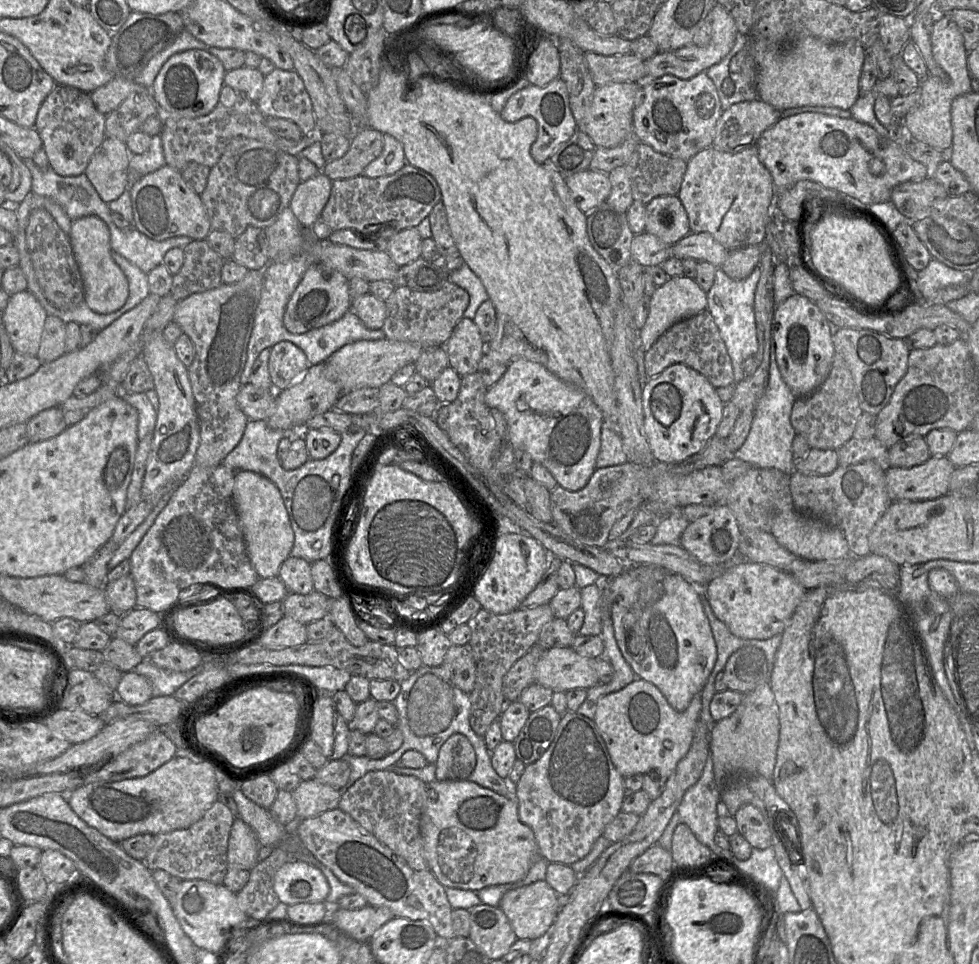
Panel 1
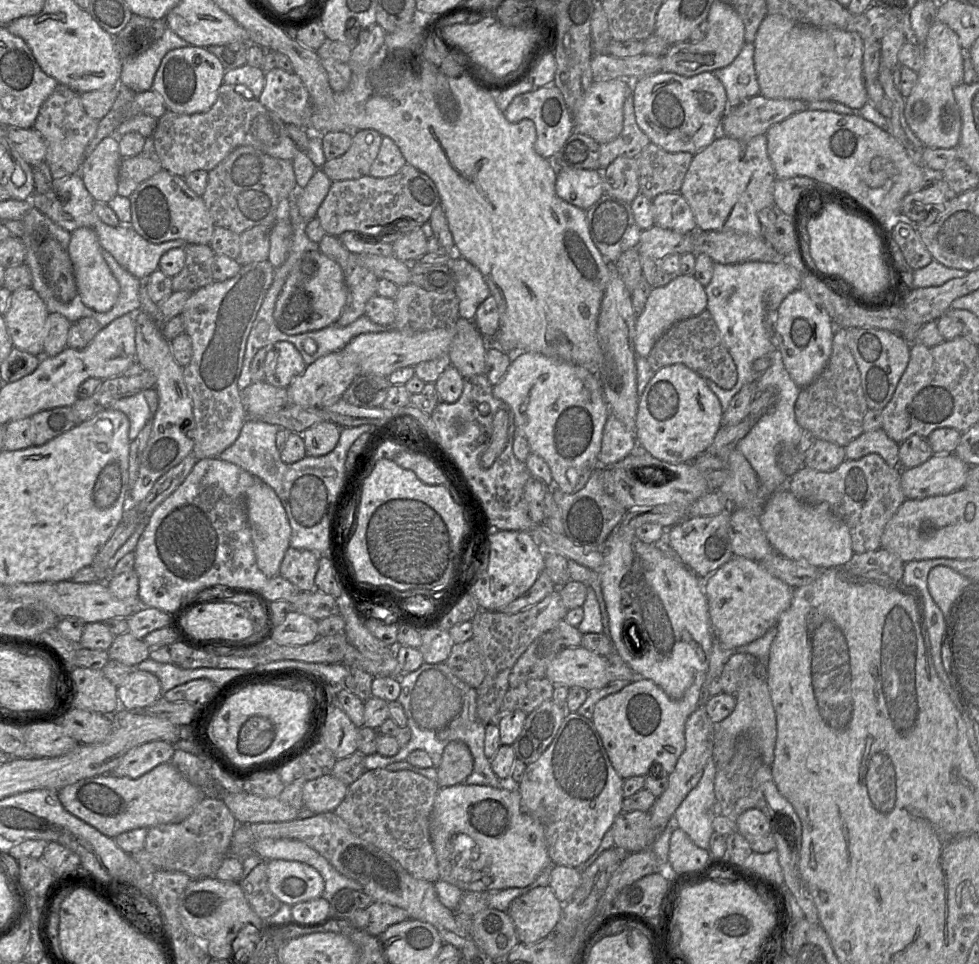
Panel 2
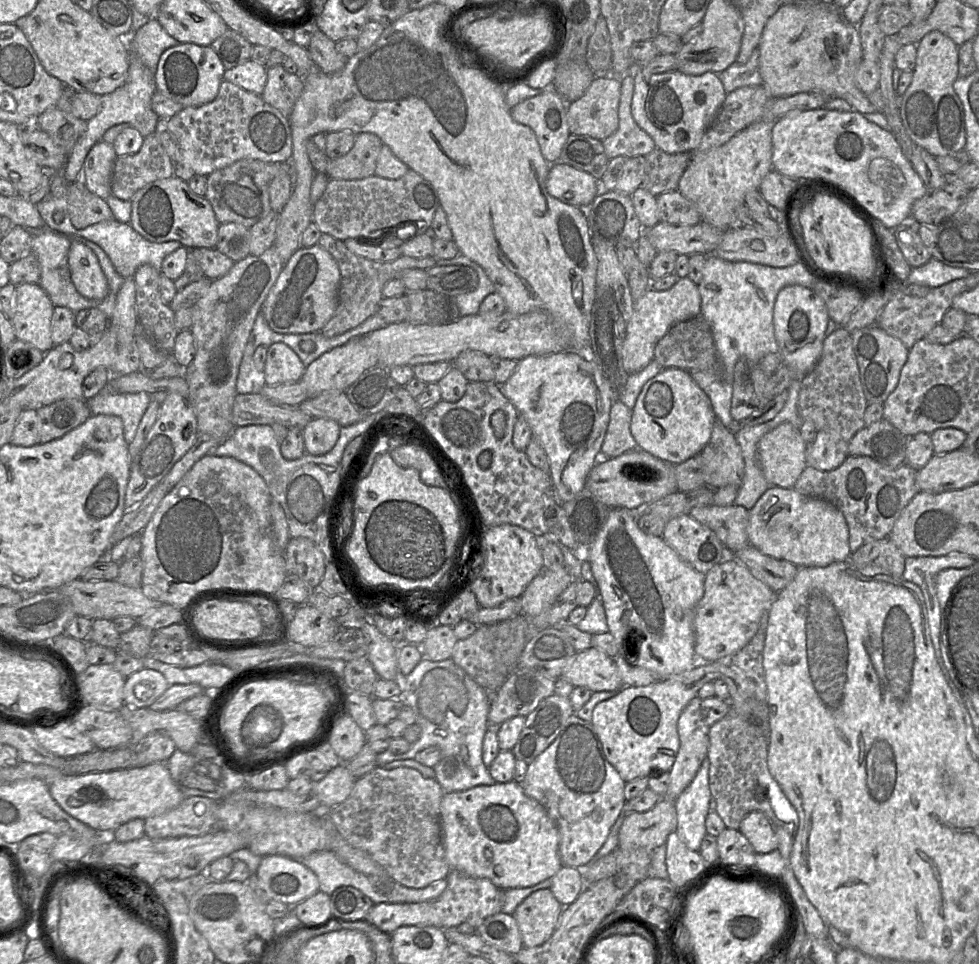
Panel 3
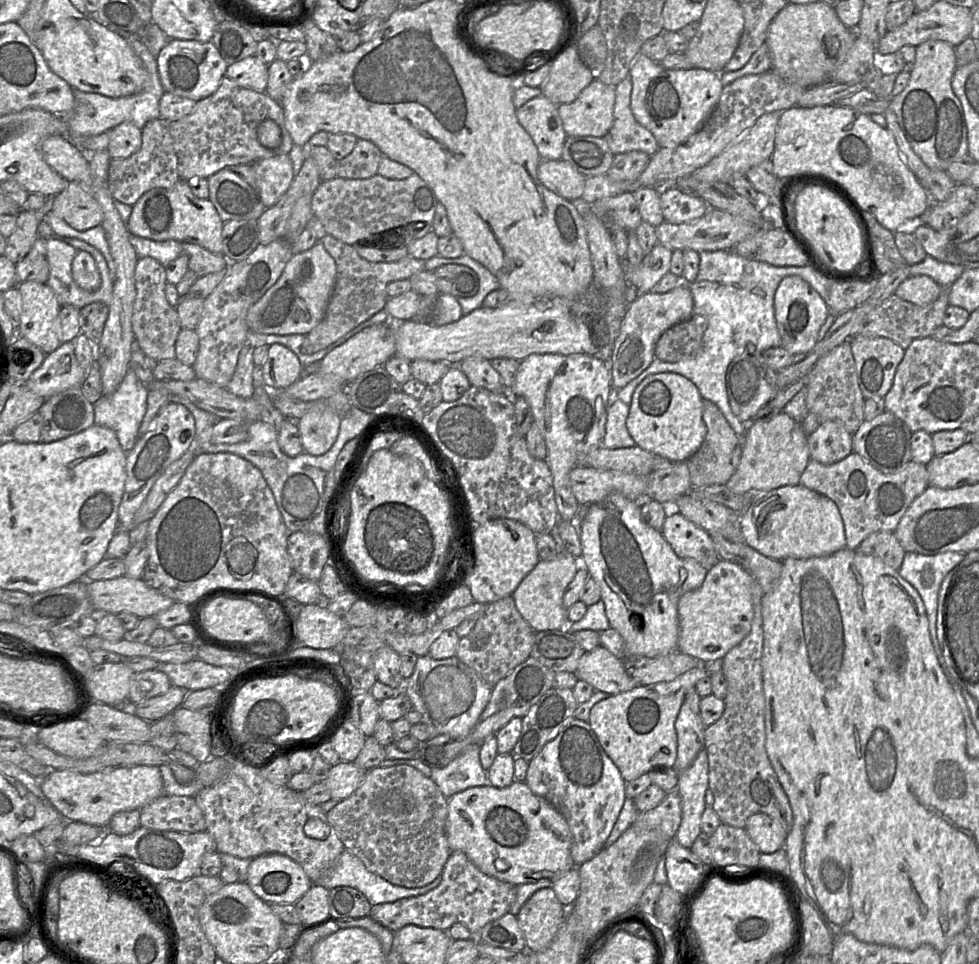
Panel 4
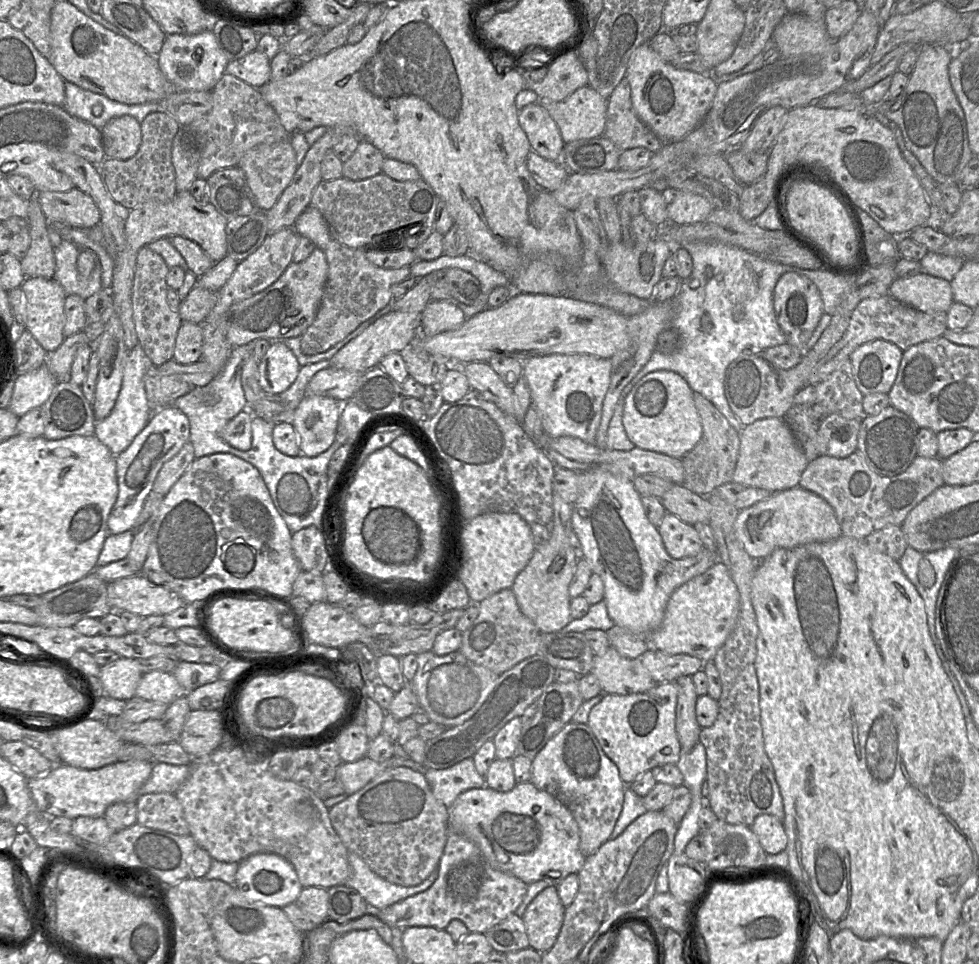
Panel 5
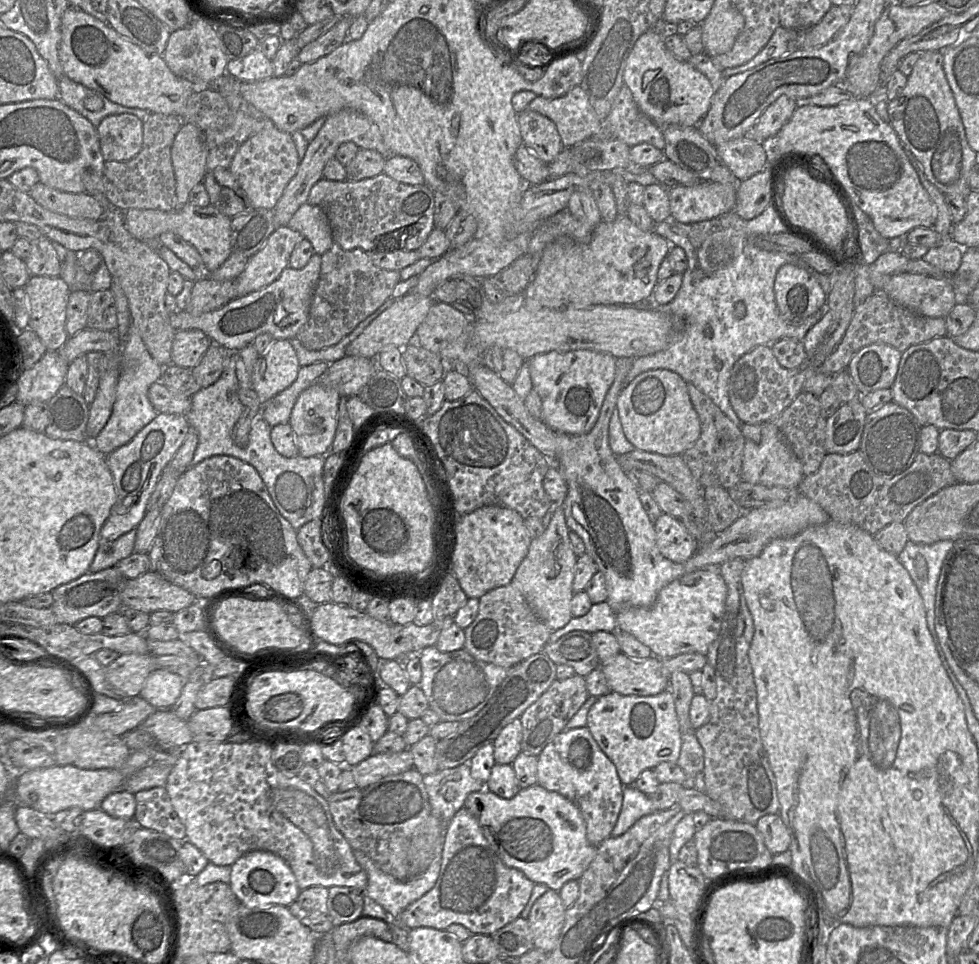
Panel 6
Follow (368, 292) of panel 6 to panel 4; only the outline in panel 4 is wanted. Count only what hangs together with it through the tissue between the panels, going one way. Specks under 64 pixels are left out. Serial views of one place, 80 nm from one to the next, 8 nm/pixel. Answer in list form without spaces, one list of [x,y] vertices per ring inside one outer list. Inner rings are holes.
[[[329,234],[321,238],[320,243],[335,260],[337,279],[324,318],[306,335],[307,338],[301,349],[303,354],[313,354],[327,348],[349,331],[383,310],[388,300],[387,285],[389,283],[409,279],[415,273],[425,271],[426,260],[417,259],[409,255],[396,262],[370,262],[362,258],[352,245],[346,244]]]

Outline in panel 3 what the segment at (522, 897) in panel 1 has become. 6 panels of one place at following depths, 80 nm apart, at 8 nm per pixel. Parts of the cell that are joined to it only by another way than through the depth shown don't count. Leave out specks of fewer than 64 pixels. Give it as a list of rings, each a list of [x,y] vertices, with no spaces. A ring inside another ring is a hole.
[[[539,889],[525,898],[512,916],[517,922],[524,947],[537,947],[553,934],[564,907],[551,889]]]

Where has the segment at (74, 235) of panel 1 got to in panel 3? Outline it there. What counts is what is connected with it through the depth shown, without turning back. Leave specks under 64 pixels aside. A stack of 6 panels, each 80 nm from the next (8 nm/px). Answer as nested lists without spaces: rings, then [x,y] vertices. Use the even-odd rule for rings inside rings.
[[[73,239],[68,252],[70,278],[83,297],[102,300],[108,294],[107,279],[94,252],[83,242]]]

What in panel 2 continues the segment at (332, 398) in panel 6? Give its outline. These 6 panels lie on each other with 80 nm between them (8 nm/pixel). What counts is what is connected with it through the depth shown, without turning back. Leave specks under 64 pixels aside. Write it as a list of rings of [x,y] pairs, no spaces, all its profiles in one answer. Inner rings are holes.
[[[333,422],[317,423],[302,433],[307,455],[319,457],[330,453],[337,445],[341,427]]]

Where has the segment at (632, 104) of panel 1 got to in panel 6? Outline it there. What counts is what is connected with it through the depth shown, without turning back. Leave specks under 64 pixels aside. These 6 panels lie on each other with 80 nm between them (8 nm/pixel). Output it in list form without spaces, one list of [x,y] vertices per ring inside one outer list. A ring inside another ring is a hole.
[[[580,86],[559,98],[546,99],[537,95],[526,110],[550,118],[557,126],[564,148],[594,138],[603,126],[603,121]]]

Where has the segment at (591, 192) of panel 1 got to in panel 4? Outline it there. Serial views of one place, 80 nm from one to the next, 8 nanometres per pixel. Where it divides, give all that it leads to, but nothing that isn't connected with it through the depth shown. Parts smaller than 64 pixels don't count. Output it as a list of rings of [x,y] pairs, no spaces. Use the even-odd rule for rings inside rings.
[[[561,158],[542,160],[538,167],[538,178],[555,194],[574,201],[582,198],[587,177]]]

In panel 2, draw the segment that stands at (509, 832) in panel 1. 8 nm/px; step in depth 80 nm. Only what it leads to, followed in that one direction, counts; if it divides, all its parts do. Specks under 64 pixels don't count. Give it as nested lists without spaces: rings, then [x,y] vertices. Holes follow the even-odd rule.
[[[504,781],[505,786],[458,784],[440,788],[437,792],[429,823],[431,843],[437,858],[439,880],[451,883],[463,891],[484,892],[530,885],[547,867],[551,867],[542,826],[523,812],[517,786]]]

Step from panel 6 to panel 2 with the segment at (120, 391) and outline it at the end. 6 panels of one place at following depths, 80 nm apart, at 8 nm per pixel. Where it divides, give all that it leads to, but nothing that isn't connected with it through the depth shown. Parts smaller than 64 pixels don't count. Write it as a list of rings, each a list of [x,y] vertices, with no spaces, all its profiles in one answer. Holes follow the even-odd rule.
[[[143,392],[112,401],[108,408],[121,411],[128,417],[130,441],[135,440],[141,429],[153,416]]]

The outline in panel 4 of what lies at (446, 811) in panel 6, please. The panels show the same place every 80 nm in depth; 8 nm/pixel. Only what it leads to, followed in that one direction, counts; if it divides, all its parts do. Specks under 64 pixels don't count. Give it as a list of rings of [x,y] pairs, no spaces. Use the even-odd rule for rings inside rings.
[[[471,746],[444,768],[433,768],[430,777],[447,798],[471,787],[491,785],[480,762],[480,746]]]

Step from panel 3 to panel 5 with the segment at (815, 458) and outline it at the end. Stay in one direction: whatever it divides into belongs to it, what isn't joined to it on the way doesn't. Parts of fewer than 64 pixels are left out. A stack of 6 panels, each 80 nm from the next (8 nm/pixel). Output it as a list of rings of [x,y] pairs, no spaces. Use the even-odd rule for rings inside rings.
[[[837,413],[829,414],[818,425],[817,451],[819,456],[844,458],[855,452],[861,421],[847,419]]]

